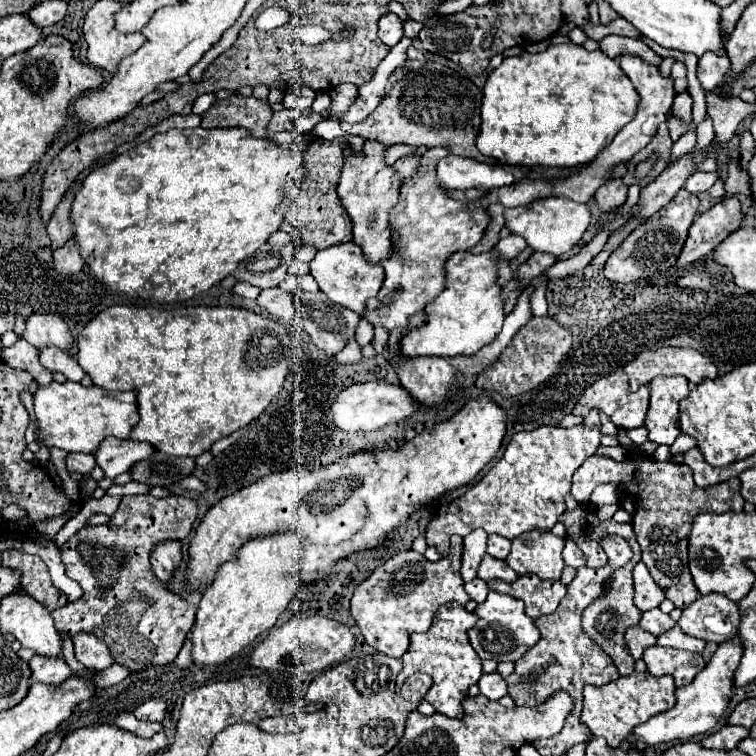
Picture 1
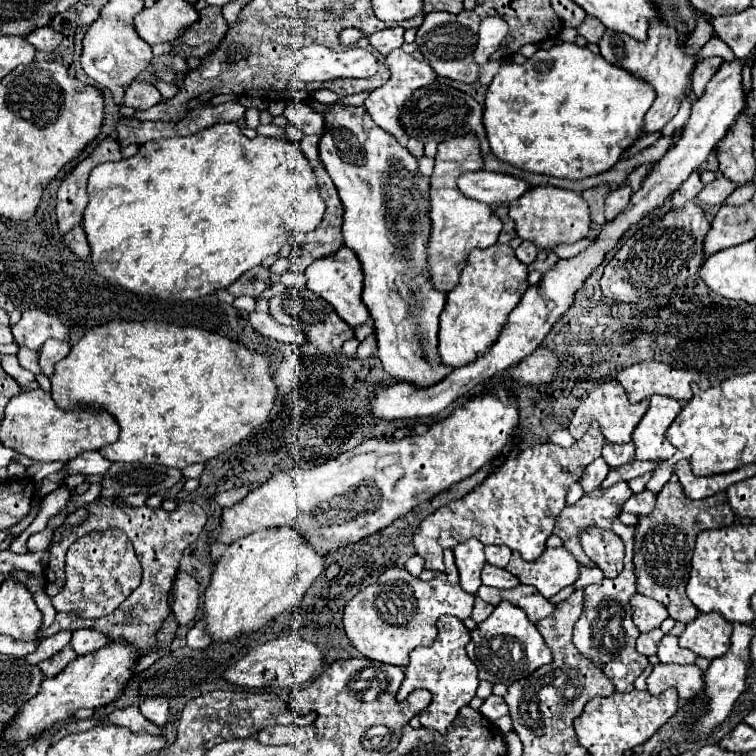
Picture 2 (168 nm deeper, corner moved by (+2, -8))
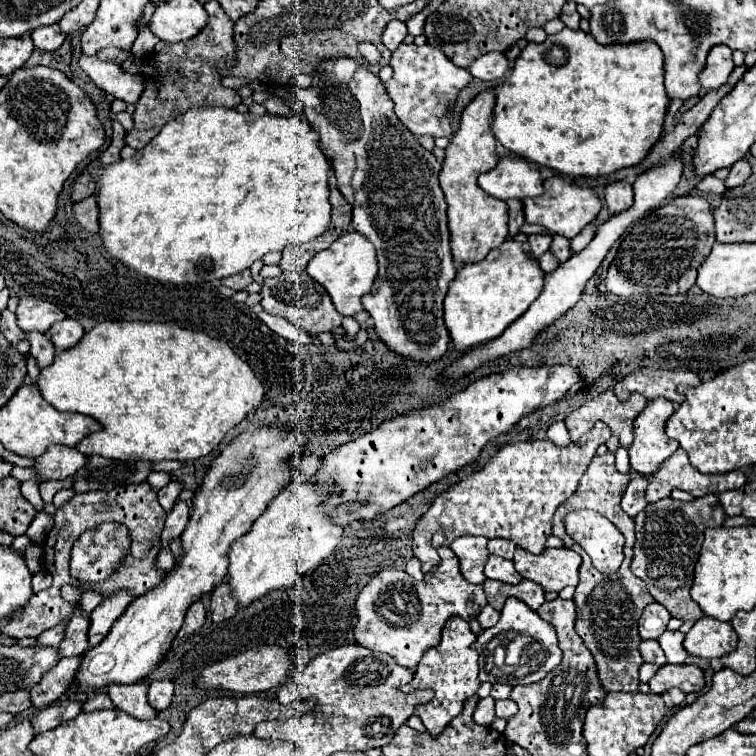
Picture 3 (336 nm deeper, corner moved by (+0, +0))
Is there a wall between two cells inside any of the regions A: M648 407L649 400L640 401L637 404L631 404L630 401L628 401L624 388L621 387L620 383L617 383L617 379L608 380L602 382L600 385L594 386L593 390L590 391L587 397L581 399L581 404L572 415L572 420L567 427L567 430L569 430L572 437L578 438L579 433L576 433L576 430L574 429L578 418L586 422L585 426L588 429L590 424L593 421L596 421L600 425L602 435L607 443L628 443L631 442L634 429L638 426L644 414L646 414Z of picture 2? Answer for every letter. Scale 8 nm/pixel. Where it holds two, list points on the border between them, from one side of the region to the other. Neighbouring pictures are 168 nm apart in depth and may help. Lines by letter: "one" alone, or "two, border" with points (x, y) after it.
A: one

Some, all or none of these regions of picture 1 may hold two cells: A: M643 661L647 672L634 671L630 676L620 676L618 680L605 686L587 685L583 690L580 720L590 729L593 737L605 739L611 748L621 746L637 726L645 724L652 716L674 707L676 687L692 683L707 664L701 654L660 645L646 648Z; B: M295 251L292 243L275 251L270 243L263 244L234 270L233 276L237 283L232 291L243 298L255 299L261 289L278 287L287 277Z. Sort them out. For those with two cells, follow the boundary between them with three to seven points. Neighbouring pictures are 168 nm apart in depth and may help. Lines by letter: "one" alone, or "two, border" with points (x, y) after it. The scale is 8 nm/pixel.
A: two, border (647, 672), (655, 677), (668, 674), (677, 686)
B: two, border (237, 282), (246, 281), (261, 288)

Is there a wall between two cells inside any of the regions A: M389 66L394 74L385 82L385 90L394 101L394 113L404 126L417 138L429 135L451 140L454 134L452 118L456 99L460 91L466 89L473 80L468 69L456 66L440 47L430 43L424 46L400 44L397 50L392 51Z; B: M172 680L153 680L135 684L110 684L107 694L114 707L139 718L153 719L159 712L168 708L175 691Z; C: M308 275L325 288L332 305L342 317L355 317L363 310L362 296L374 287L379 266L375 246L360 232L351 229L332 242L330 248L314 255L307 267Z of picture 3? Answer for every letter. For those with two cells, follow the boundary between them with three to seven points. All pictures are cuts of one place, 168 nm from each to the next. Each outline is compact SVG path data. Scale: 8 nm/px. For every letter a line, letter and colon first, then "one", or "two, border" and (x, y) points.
A: one
B: two, border (149, 683), (146, 694), (147, 702), (157, 713)
C: one

